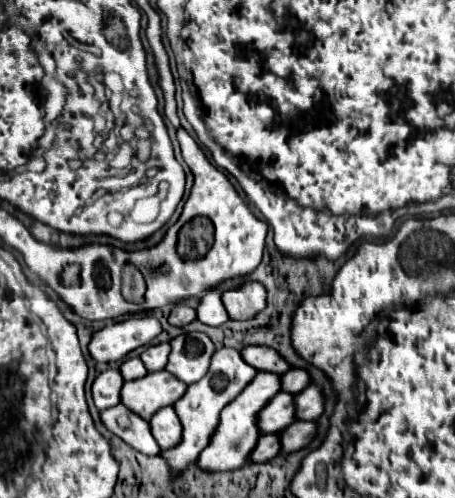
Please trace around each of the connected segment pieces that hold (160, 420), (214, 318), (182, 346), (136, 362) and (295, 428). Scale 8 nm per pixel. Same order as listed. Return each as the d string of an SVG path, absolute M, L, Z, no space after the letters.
M164 407L162 411L158 411L152 419L150 419L150 427L152 427L152 435L158 441L160 449L172 449L180 443L180 435L182 435L182 423L174 411L174 407Z
M214 289L204 293L204 297L196 309L196 317L198 317L198 321L202 321L206 325L214 325L214 327L218 327L230 319L228 311L222 303L222 295Z
M202 331L182 333L174 337L170 345L172 345L172 353L166 369L172 375L178 375L178 379L182 379L188 385L196 383L206 375L210 367L210 359L216 351L212 339L206 333Z
M128 359L128 361L122 363L120 373L122 373L122 377L124 377L126 381L132 381L132 379L140 379L140 377L148 375L148 369L144 367L142 359Z
M294 421L282 431L282 453L294 453L306 447L316 435L316 421Z

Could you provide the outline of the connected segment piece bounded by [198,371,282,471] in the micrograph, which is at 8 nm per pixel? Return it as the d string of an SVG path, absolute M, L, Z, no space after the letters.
M258 371L258 375L252 379L250 387L246 387L246 391L242 391L242 395L238 395L238 399L234 399L228 407L224 407L220 425L218 425L216 433L212 435L208 447L200 453L198 465L204 467L206 471L232 471L232 469L246 465L250 453L254 451L254 447L260 439L258 413L262 411L262 407L268 405L268 401L276 393L280 393L280 389L282 389L280 375L274 375L270 371Z

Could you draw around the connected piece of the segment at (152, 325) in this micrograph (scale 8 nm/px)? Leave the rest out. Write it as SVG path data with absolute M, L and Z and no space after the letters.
M130 317L112 325L106 325L94 333L88 349L98 363L120 361L124 355L150 343L162 333L162 325L154 317Z

